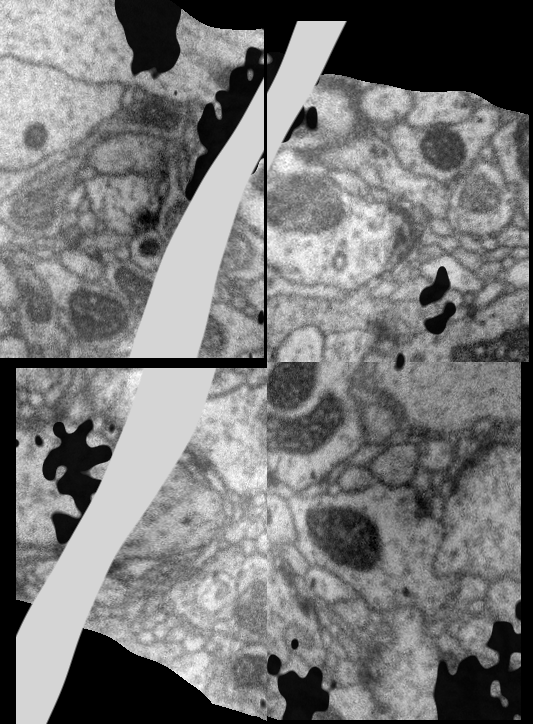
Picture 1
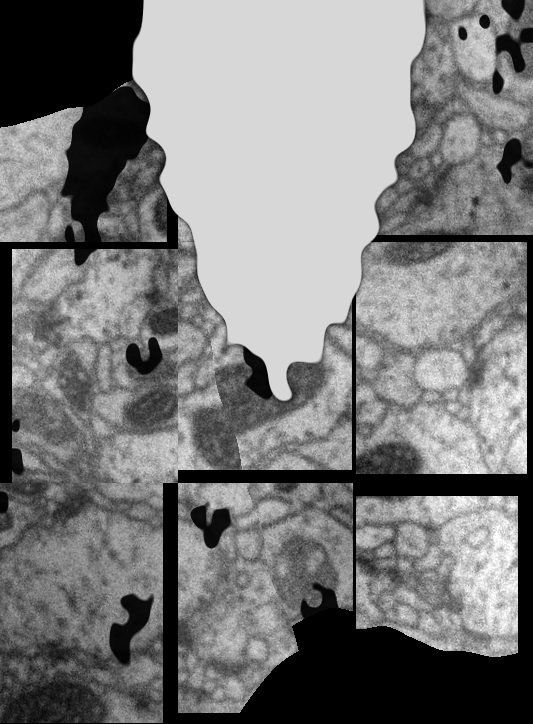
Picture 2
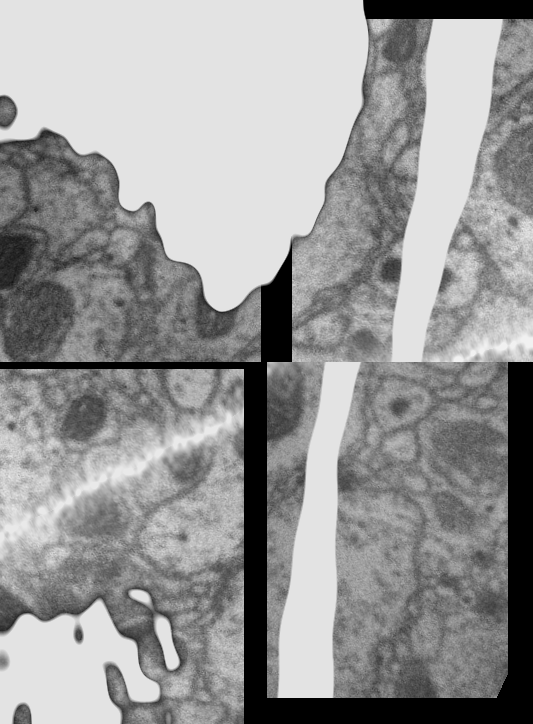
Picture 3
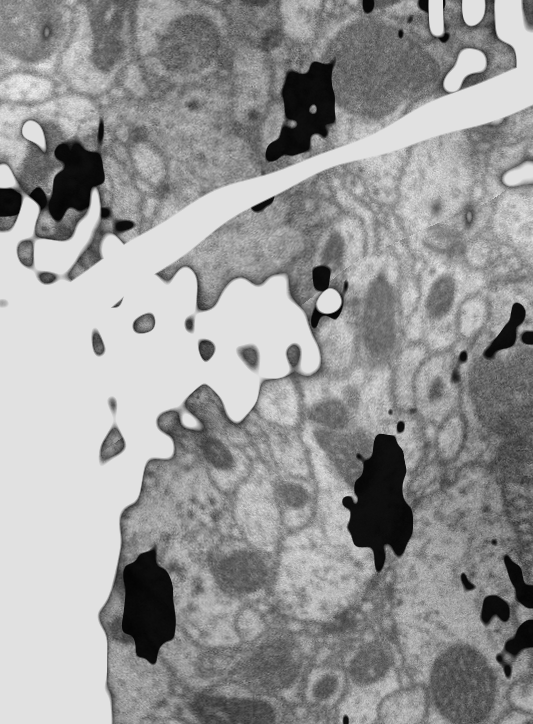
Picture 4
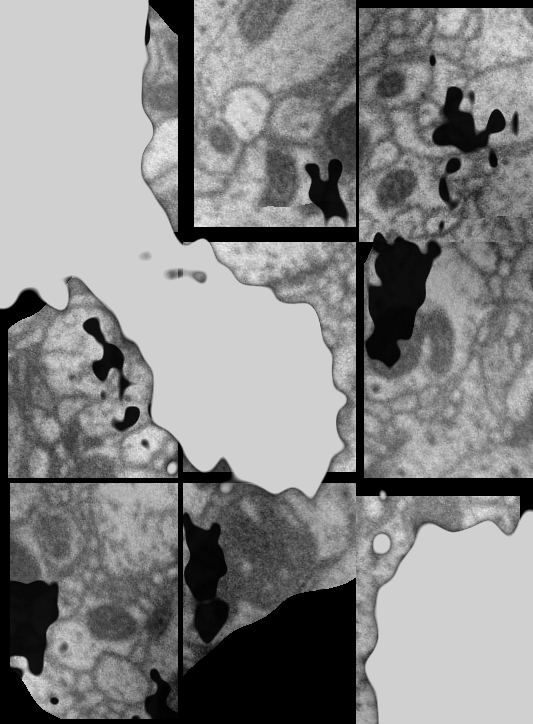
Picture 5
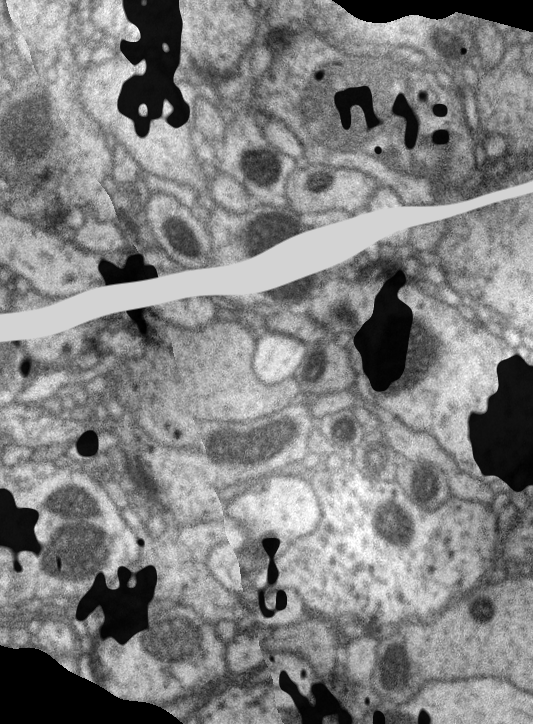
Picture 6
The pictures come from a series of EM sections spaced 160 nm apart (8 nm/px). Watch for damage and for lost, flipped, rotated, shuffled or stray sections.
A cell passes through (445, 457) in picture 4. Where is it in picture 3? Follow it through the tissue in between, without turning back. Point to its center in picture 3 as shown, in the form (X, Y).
(401, 448)

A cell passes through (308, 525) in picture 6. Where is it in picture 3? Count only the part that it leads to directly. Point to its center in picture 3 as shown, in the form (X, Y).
(61, 328)

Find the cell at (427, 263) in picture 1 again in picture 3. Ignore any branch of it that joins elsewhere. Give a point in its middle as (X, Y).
(124, 243)

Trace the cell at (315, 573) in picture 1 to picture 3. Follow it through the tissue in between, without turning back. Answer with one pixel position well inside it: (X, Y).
(483, 371)

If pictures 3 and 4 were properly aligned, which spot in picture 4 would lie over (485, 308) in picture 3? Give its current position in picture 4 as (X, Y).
(379, 233)

